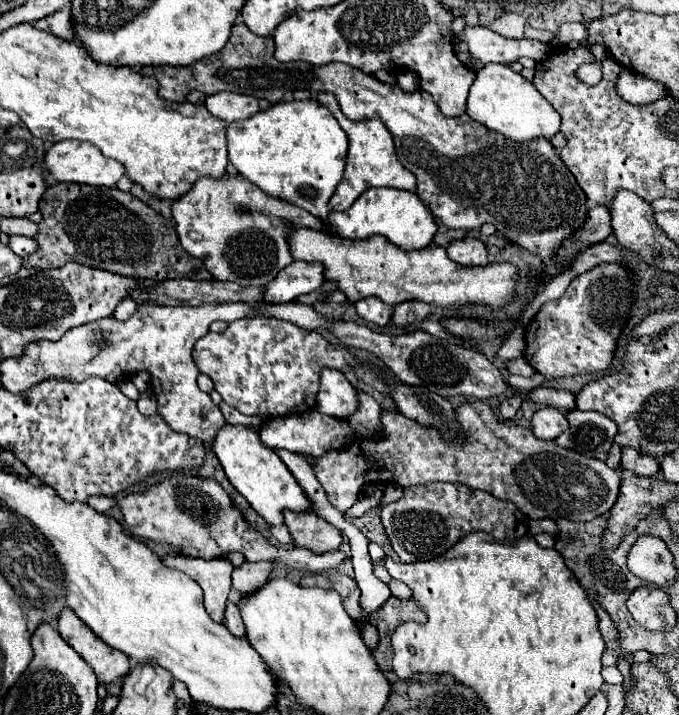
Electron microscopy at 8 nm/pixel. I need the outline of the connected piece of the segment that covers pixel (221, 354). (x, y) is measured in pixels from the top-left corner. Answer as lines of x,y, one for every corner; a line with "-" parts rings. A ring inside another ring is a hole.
269,318
237,320
231,322
221,334
207,332
193,346
193,360
197,368
213,380
215,390
223,396
223,400
247,416
289,416
305,412
305,406
315,406
321,368
329,366
347,372
357,364
345,346
327,342
319,332
305,332
303,328
297,328
289,322

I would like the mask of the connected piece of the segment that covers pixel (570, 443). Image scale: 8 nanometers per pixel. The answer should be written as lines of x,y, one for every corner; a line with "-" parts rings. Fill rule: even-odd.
567,412
569,430
555,438
559,446
571,448
579,454
607,460
609,448
617,434
617,424
599,412

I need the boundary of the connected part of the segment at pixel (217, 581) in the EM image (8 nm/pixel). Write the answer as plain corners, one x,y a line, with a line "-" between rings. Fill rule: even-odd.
169,554
165,556
163,564
193,578
205,592
207,614
215,622
223,622
233,572
233,564
227,558
203,560
203,558
183,558
179,554

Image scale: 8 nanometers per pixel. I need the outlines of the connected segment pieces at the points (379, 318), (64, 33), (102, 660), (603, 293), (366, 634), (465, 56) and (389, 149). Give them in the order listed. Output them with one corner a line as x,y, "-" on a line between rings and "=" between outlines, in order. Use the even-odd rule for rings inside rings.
363,298
359,302
355,302
355,308
357,308
357,314
359,318
363,318
367,324
371,326
377,326
377,328
383,328
391,322
391,312
393,308
391,306
385,306
381,300
377,298
=
59,10
59,12
53,12
37,22
33,22
33,26
37,30
45,30
45,32
51,32
63,40
69,40
69,42
77,42
77,36
75,36
75,28
73,28
73,16
71,16
71,10
=
63,608
57,620
57,630
65,638
65,642
95,670
97,680
109,684
127,676
131,670
129,658
101,642
77,616
71,608
=
599,264
571,280
559,300
545,302
525,330
525,360
549,380
603,372
613,358
617,338
629,312
629,278
621,264
=
365,624
363,630
361,630
361,634
363,634
365,644
367,644
371,650
375,650
375,646
377,646
377,642
379,642
379,632
377,632
377,628
371,626
371,624
=
467,26
461,34
453,38
453,46
457,58
469,70
479,70
489,62
511,64
521,56
533,60
545,60
545,56
549,56
551,52
549,46
539,40
529,40
529,38
511,40
493,32
487,26
=
321,92
317,96
317,100
337,118
339,126
343,128
343,132
347,134
347,140
349,140
349,150
347,150
347,160
345,160
345,174
343,174
343,180
339,182
335,194
329,200
329,206
333,210
347,210
371,186
375,186
375,188
377,186
389,186
389,188
399,188
399,190
409,190
409,192
417,190
417,178
413,176
413,172
403,168
401,162
397,160
393,138
391,138
389,130
381,124
381,120
351,122
341,112
333,94

